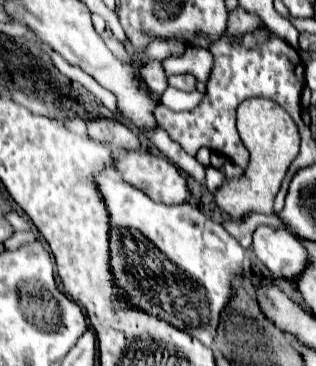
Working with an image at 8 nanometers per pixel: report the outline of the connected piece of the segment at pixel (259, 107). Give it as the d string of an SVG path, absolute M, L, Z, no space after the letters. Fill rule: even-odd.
M254 99L244 101L238 107L238 129L246 149L250 151L250 163L240 179L228 179L222 187L214 191L214 201L222 211L228 211L232 219L242 219L250 211L272 213L274 195L280 189L288 165L298 155L298 127L292 117L280 105L276 105L276 101Z

